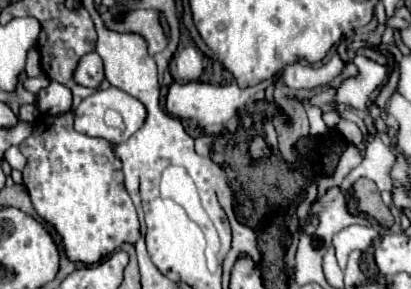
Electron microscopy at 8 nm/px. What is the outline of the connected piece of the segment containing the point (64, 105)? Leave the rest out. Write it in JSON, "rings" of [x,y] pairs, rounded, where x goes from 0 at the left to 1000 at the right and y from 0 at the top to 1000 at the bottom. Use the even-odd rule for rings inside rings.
{"rings":[[[122,280],[117,301],[97,308],[92,322],[97,336],[97,363],[92,377],[107,384],[107,391],[156,391],[156,384],[170,384],[170,356],[175,356],[175,322],[161,294],[141,287],[141,280]]]}

